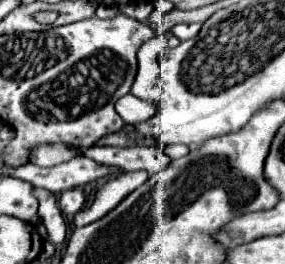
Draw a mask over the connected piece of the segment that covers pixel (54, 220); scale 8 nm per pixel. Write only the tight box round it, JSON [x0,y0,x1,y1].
[35,188,65,246]

